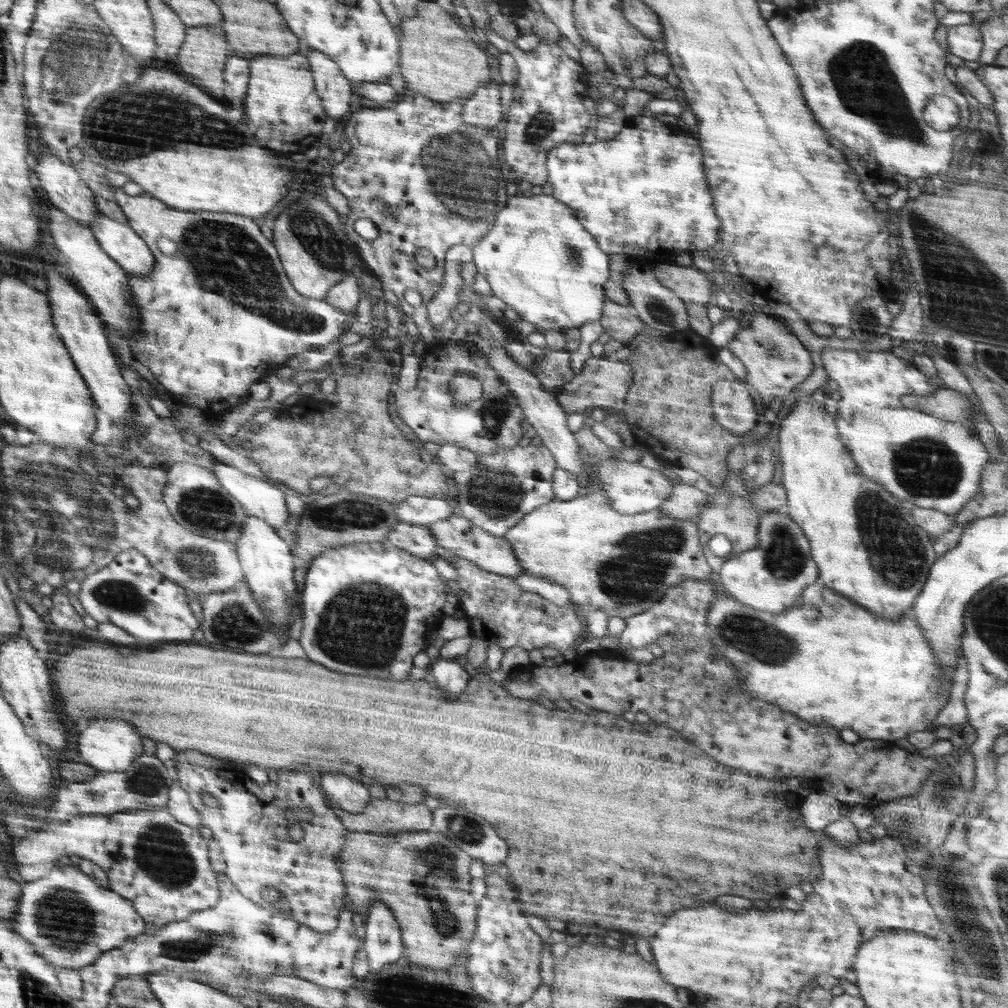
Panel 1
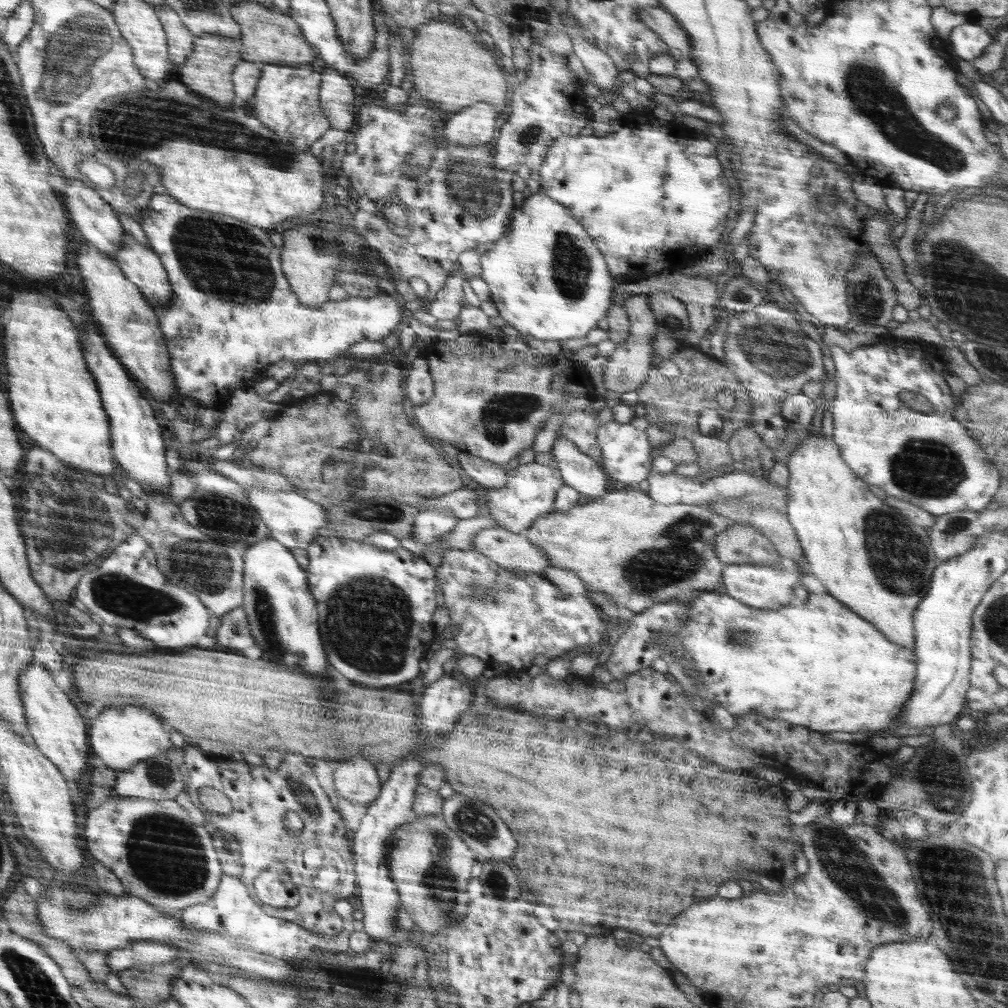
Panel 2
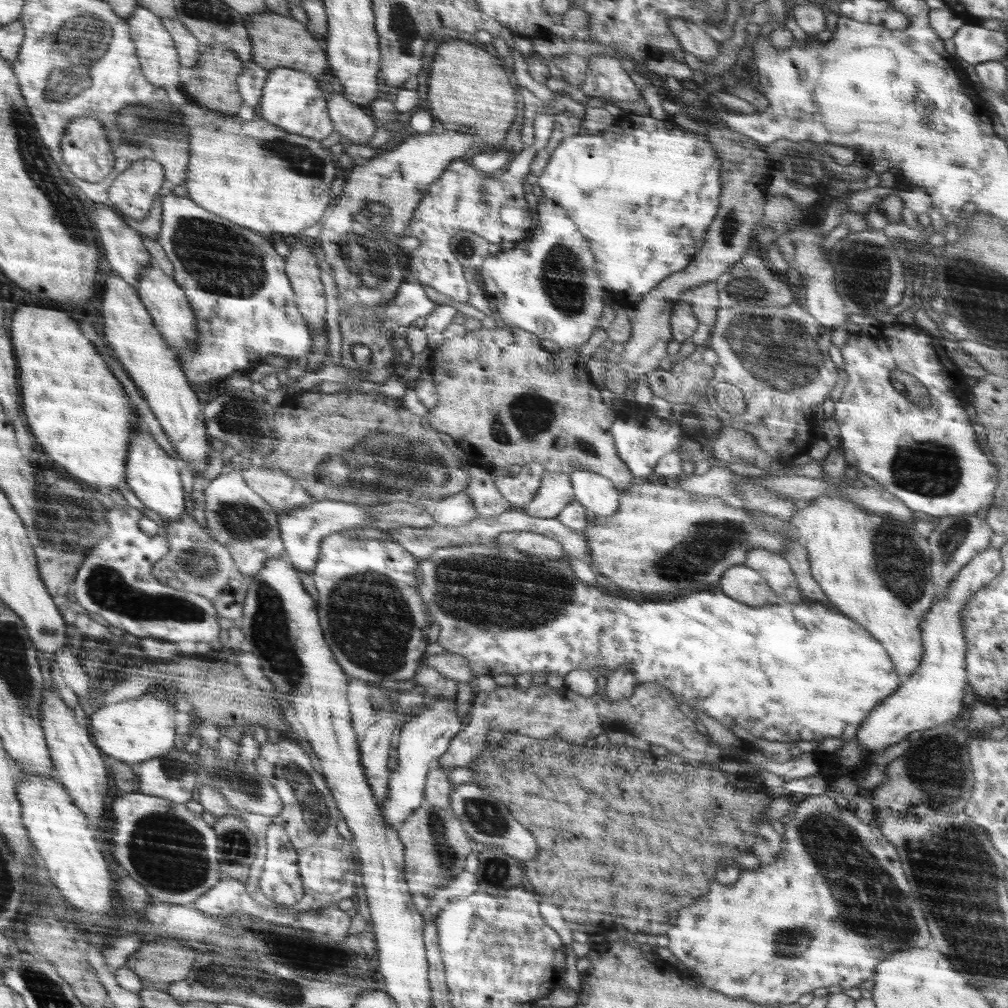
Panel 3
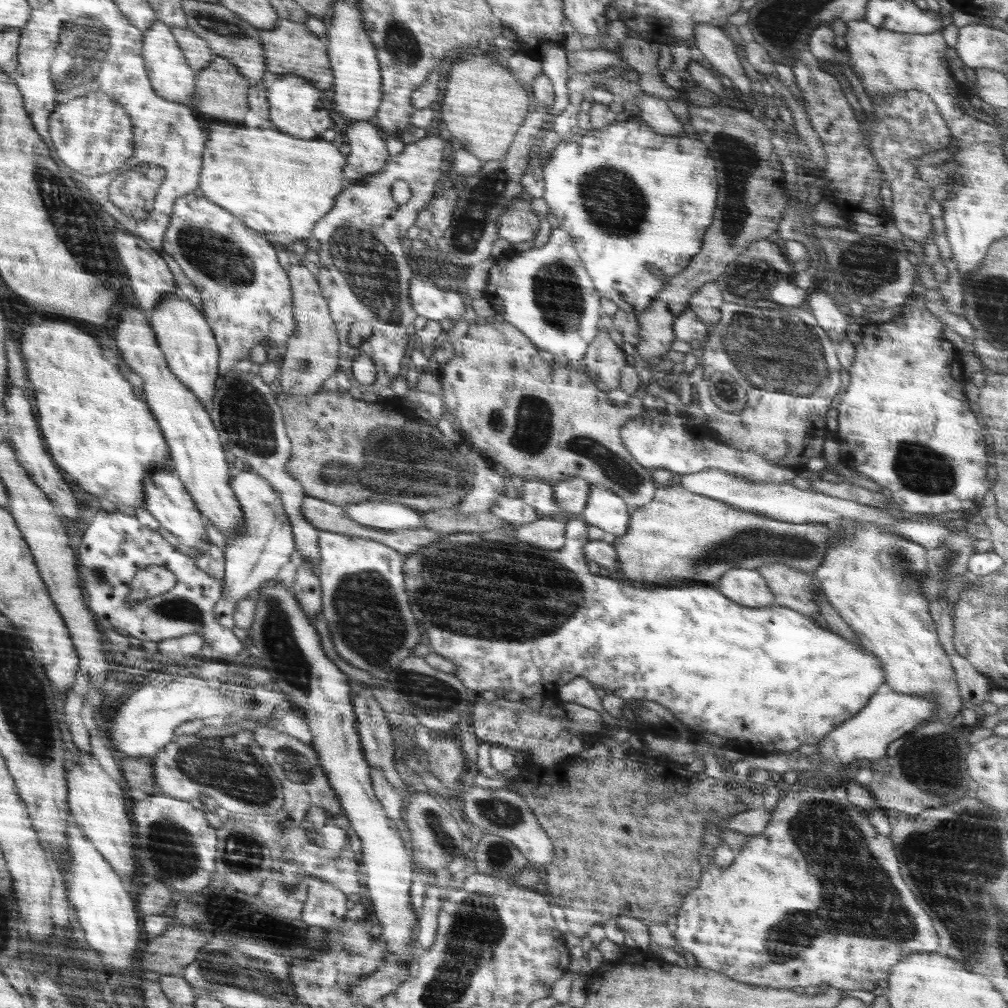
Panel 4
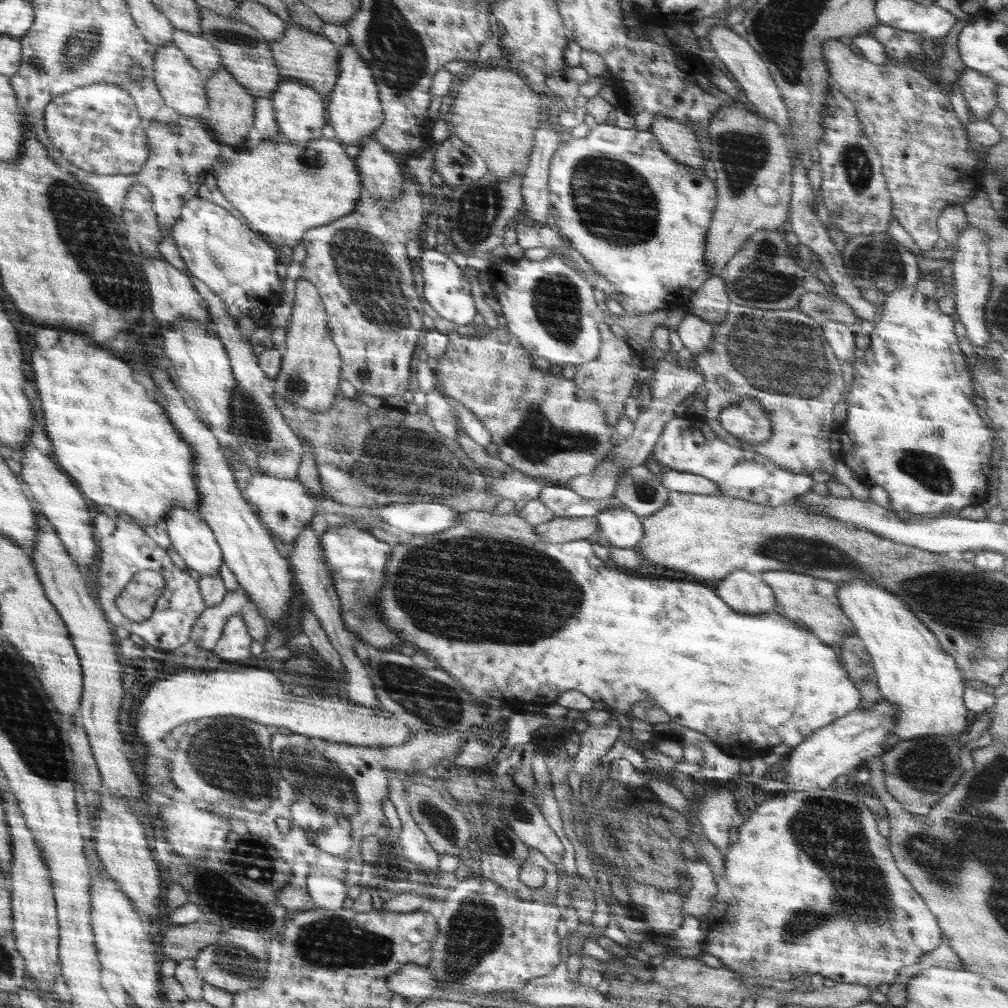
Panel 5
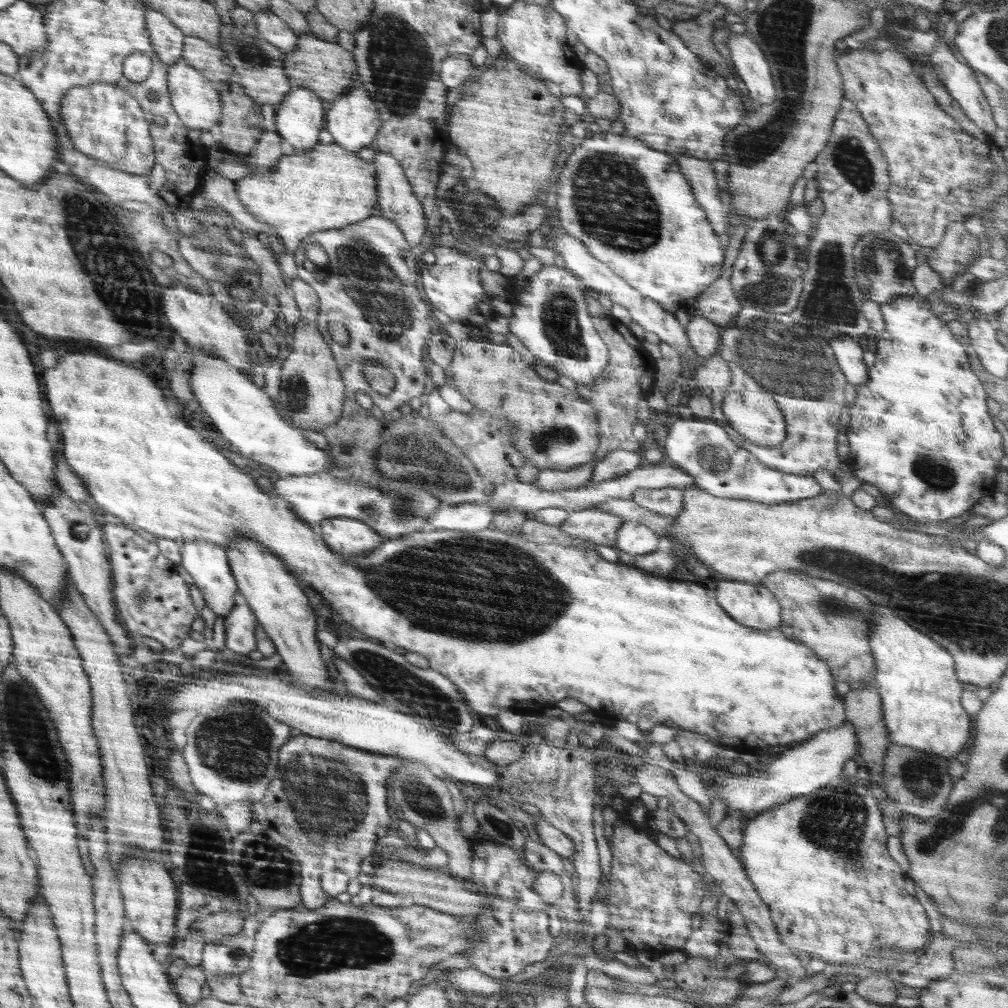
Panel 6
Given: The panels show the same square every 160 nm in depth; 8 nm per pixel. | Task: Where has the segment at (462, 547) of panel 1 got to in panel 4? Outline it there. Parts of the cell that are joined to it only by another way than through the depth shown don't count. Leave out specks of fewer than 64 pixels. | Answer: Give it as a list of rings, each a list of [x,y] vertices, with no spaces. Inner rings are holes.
[[[542,516],[537,521],[519,525],[510,536],[532,547],[556,551],[566,542],[565,523]]]

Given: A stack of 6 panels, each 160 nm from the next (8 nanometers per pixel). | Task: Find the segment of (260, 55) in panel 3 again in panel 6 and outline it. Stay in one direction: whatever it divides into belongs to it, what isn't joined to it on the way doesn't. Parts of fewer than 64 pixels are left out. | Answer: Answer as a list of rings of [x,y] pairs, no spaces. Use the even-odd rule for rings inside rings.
[[[298,34],[298,47],[285,53],[285,73],[288,74],[292,88],[304,87],[314,91],[322,100],[334,100],[359,80],[358,66],[353,53],[336,42],[330,42],[312,34]]]

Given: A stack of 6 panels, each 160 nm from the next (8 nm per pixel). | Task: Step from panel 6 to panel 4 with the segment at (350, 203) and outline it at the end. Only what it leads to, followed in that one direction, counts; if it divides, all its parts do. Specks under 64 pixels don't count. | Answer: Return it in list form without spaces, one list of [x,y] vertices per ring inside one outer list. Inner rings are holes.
[[[206,122],[210,144],[206,144],[204,166],[200,173],[200,190],[204,197],[243,220],[271,243],[291,246],[296,240],[311,237],[314,225],[333,210],[337,196],[344,190],[342,178],[347,156],[340,153],[330,141],[301,139],[272,126],[248,127],[235,124]]]

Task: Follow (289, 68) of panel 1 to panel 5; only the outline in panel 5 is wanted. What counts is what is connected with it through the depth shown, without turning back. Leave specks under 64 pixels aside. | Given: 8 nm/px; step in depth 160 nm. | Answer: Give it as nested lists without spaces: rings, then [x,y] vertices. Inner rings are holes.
[[[284,80],[271,96],[280,133],[289,141],[308,143],[322,137],[325,103],[321,94],[296,80]]]

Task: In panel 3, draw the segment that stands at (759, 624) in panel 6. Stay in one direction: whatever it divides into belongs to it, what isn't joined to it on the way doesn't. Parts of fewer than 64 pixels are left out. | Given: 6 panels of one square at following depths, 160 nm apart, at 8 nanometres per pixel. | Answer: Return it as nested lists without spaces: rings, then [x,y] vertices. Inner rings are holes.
[[[746,565],[730,567],[721,576],[722,592],[734,600],[758,606],[776,604],[777,594],[768,586],[766,579],[753,568]]]

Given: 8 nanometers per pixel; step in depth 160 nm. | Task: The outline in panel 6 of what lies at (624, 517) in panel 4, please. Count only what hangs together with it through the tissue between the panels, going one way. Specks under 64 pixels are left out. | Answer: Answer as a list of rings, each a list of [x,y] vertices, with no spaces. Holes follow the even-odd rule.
[[[625,520],[617,530],[618,549],[632,556],[656,552],[660,537],[651,528]]]

